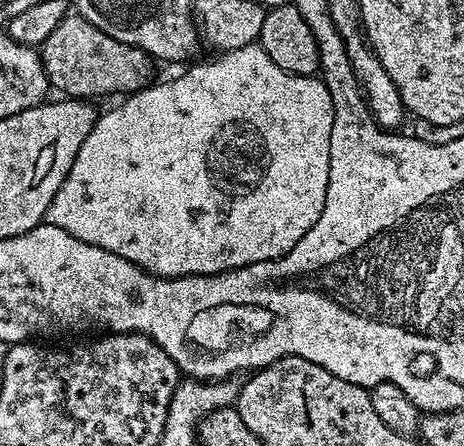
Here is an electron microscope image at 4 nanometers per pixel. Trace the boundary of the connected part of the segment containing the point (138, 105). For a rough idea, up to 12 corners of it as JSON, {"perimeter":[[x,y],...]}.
{"perimeter":[[257,43],[99,114],[48,222],[151,275],[283,259],[332,97]]}

